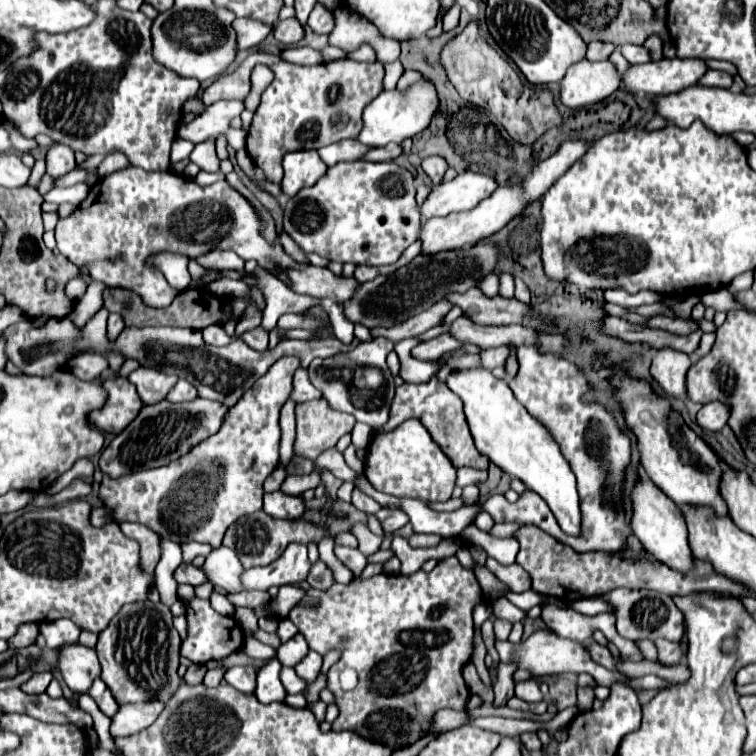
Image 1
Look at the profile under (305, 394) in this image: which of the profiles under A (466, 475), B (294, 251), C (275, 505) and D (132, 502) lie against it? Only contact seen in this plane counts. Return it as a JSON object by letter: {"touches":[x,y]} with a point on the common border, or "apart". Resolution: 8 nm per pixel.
{"A":"apart","B":"apart","C":"apart","D":{"touches":[291,383]}}

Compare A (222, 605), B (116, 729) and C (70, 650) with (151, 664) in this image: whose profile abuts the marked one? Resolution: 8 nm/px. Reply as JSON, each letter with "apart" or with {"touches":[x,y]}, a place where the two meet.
{"A":"apart","B":{"touches":[141,702]},"C":{"touches":[99,661]}}

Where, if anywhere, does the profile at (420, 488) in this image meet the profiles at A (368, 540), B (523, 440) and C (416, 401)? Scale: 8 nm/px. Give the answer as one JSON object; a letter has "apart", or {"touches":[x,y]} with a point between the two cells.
{"A":"apart","B":"apart","C":{"touches":[429,435]}}

